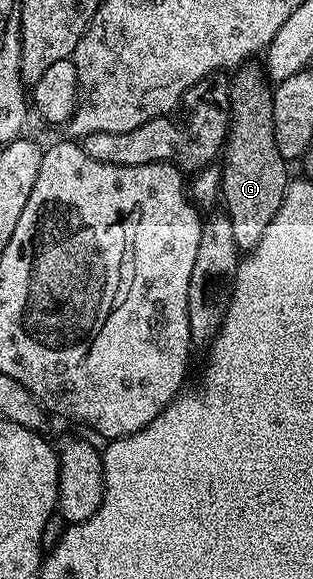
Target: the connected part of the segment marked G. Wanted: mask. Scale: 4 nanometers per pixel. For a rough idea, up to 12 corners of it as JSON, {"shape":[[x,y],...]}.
{"shape":[[250,61],[231,79],[220,198],[252,251],[291,182],[273,87]]}

